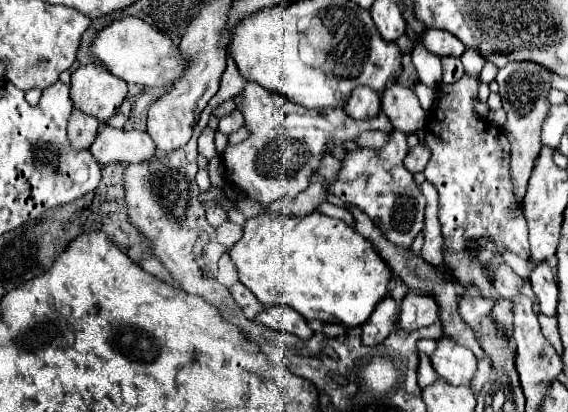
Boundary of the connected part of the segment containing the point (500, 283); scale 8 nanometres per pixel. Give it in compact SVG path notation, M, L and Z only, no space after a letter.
M501 263L501 265L497 265L497 267L493 269L493 285L495 285L497 293L499 293L501 297L505 297L505 299L511 299L511 297L523 293L523 295L531 297L533 303L537 303L535 293L533 293L533 289L531 289L529 281L523 283L523 279L521 279L517 273L513 273L511 267L505 265L505 263Z

